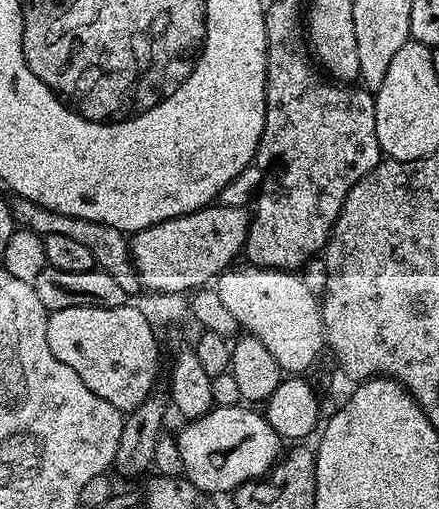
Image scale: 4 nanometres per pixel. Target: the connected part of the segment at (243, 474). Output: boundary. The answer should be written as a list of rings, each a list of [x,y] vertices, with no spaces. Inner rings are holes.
[[[246,405],[215,407],[204,417],[189,420],[186,428],[177,433],[185,478],[203,493],[233,493],[240,485],[265,475],[278,462],[283,440],[279,439],[272,425],[268,425],[265,414],[258,412],[257,415],[254,411],[257,410]]]

